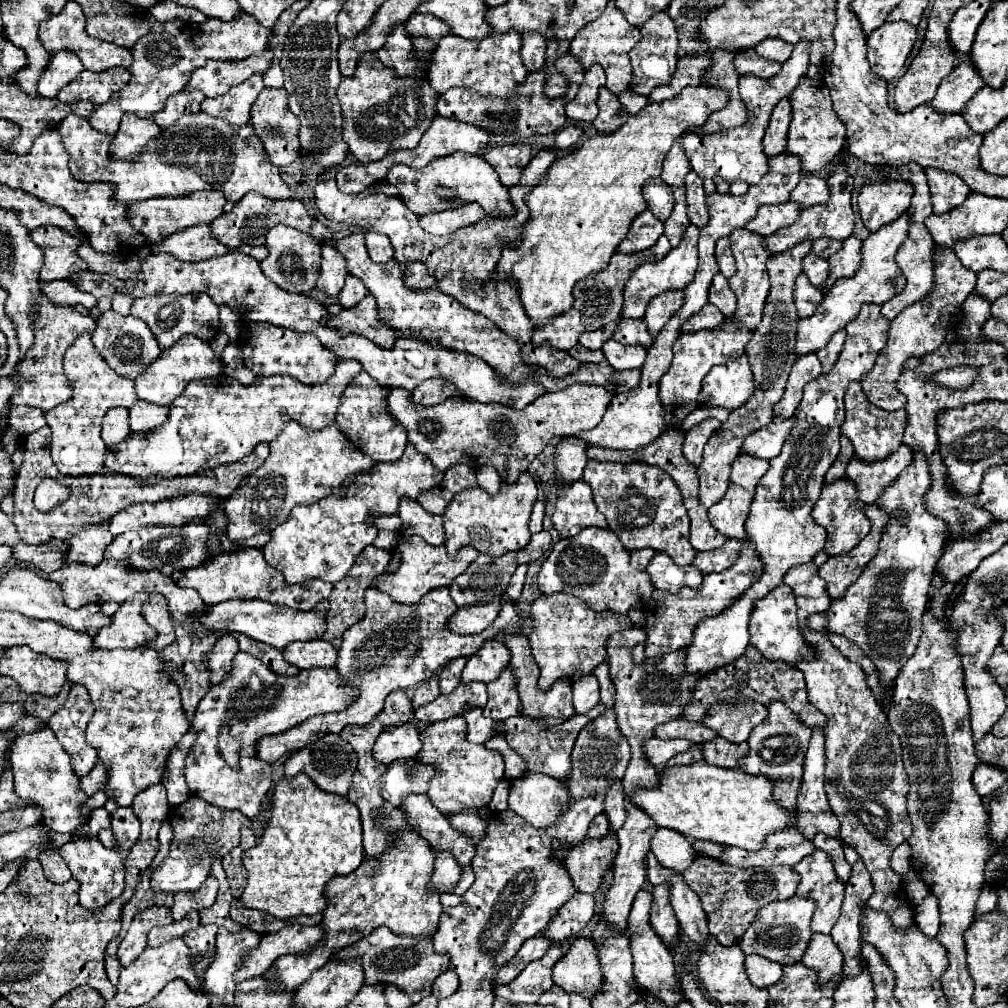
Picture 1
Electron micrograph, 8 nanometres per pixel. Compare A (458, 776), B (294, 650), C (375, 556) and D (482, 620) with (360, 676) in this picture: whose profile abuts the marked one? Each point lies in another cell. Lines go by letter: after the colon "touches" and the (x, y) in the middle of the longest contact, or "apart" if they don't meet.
A: apart
B: touches (336, 658)
C: touches (359, 619)
D: touches (472, 633)

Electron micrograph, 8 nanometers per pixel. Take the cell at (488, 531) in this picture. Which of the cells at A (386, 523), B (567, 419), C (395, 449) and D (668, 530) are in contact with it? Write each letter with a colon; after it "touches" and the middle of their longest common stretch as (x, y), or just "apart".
A: apart
B: touches (516, 480)
C: apart
D: apart

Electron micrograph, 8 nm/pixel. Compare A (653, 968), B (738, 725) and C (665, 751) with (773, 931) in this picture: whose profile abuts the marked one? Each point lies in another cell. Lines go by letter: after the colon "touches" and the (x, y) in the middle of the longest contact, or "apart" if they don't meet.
A: apart
B: apart
C: apart

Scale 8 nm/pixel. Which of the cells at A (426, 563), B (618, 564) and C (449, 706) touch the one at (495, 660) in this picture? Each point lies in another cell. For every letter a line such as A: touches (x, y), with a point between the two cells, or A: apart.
A: apart
B: apart
C: touches (475, 680)

